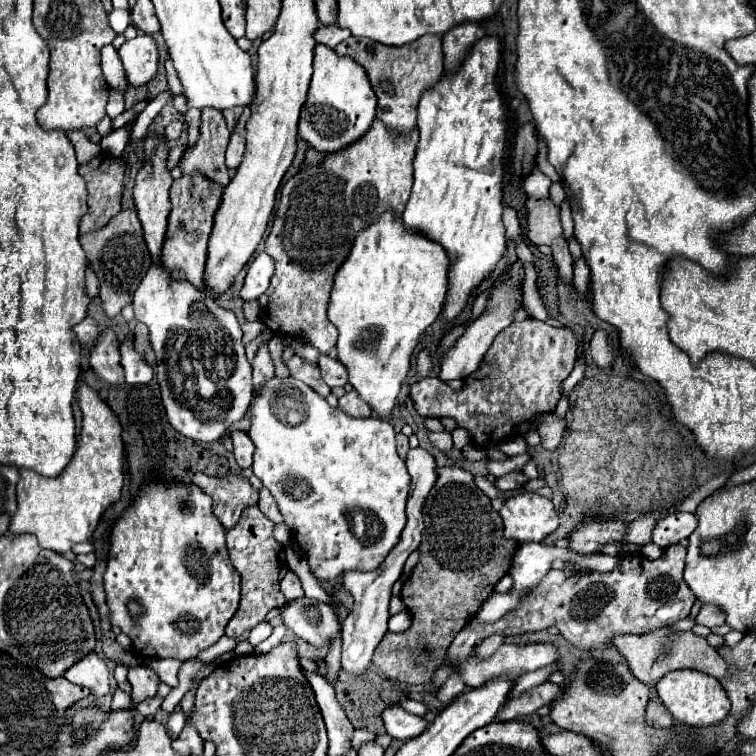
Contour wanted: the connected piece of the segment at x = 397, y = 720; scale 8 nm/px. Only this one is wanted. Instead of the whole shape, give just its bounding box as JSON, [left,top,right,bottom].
[382,707,430,741]

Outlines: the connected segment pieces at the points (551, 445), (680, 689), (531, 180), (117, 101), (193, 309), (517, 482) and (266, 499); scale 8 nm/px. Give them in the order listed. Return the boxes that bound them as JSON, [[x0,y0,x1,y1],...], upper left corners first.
[[538,413,566,449],[656,669,730,727],[524,167,550,201],[108,89,124,119],[134,267,254,443],[494,473,526,493],[258,489,282,523]]

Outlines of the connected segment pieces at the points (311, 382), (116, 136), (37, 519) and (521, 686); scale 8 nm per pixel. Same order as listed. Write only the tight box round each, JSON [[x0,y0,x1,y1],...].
[[287,355,330,397],[100,125,130,157],[10,385,124,553],[508,663,558,701]]

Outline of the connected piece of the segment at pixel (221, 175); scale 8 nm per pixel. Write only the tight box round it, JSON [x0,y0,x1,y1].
[178,111,230,187]

